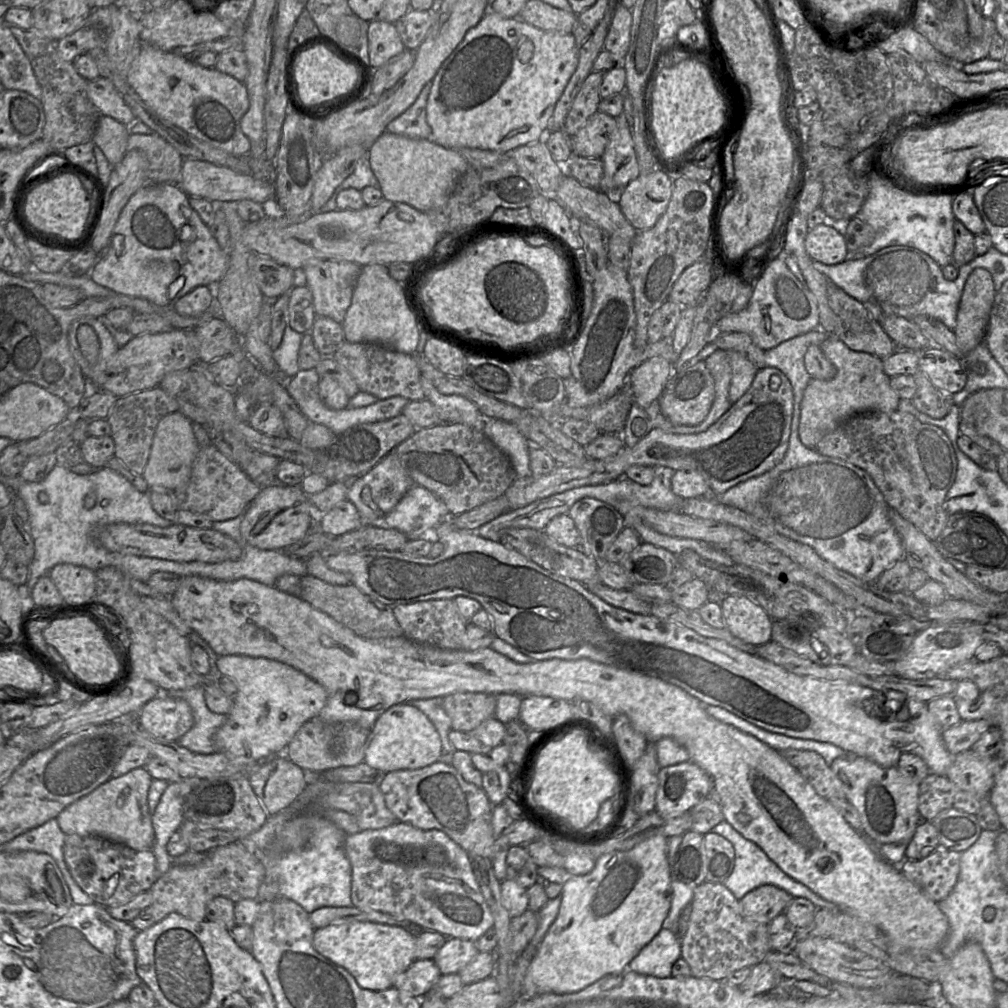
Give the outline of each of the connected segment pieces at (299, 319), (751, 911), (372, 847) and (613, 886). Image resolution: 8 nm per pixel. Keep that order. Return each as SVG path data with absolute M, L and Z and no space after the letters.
M293 287L289 295L288 325L304 335L311 331L315 319L313 297L309 287Z
M766 884L749 891L739 902L744 918L770 924L792 900L793 897L785 890Z
M398 821L388 827L348 834L345 839L344 849L352 868L351 900L353 906L364 911L379 911L387 913L397 920L415 923L423 930L439 932L446 938L455 937L476 942L477 939L481 937L488 929L493 927L494 919L492 913L481 893L468 854L444 832L436 829L422 830L412 826L411 824Z
M653 836L628 851L613 851L600 856L594 869L586 875L566 877L558 915L526 971L522 997L578 992L604 976L622 973L628 967L631 960L663 928L669 913L672 889L667 845L668 838Z

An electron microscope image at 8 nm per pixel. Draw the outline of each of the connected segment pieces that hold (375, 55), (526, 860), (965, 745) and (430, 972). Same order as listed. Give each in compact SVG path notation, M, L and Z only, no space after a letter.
M377 20L369 22L368 46L369 66L380 68L392 57L405 50L395 23Z
M511 846L507 857L507 879L513 880L528 889L537 881L538 866L525 846Z
M983 718L974 721L961 720L943 730L942 737L946 748L953 755L968 750L991 727L997 727L996 719Z
M419 959L398 976L393 987L420 999L433 989L441 975L433 959Z

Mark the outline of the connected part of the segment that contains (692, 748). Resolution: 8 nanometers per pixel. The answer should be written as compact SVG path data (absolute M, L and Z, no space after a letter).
M199 576L181 577L171 602L179 616L218 656L245 655L276 660L292 666L323 686L327 692L327 701L317 718L326 723L354 722L372 729L377 719L394 705L466 692L545 696L568 702L587 701L612 718L626 715L632 727L648 742L656 743L661 738L669 737L683 746L690 760L710 776L710 797L720 805L725 820L744 838L757 844L787 875L823 899L836 904L840 910L877 926L890 940L905 948L929 951L940 949L948 935L950 923L938 902L927 896L893 863L876 854L863 835L827 799L820 796L776 749L710 716L700 700L676 685L585 658L519 664L490 647L475 651L448 650L420 644L404 636L366 639L300 597L247 578L219 581Z

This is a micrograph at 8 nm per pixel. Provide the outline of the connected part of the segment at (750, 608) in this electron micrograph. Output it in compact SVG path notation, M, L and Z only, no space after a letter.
M728 595L720 606L725 627L735 637L754 646L771 641L773 619L759 604L742 595Z

